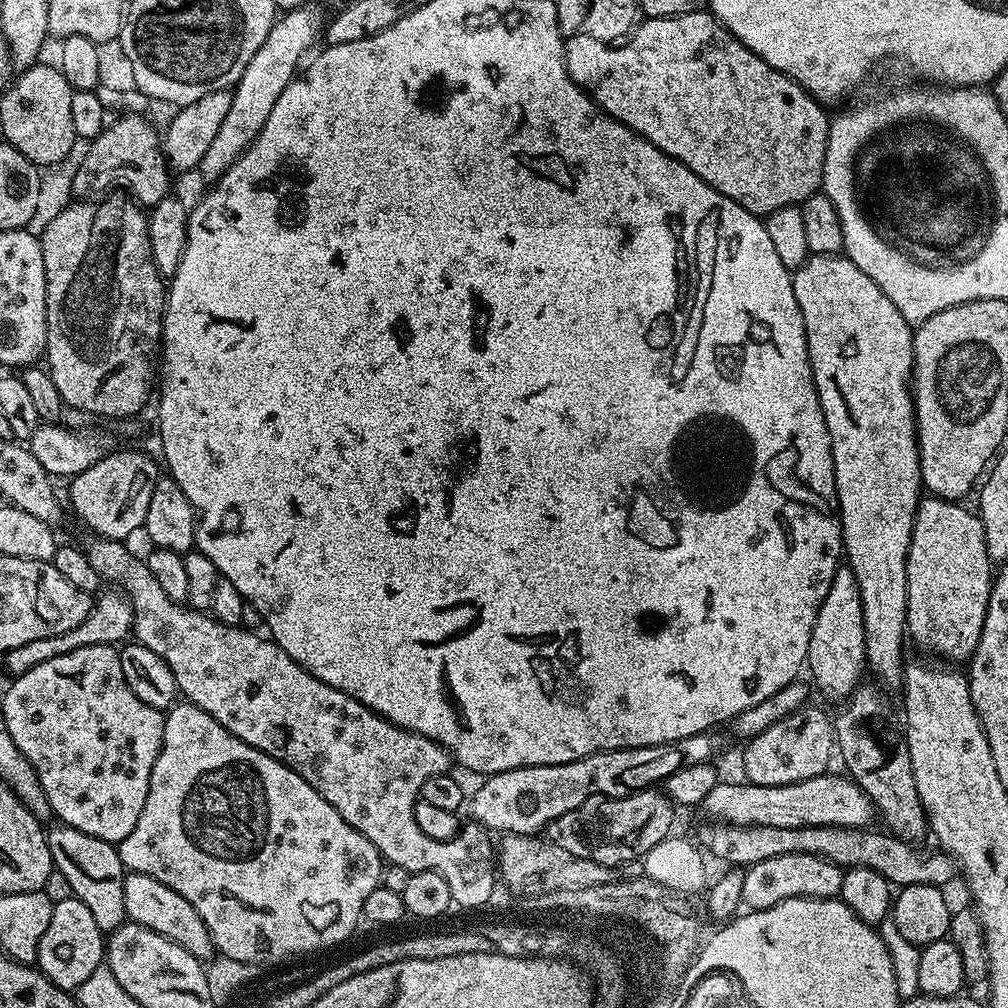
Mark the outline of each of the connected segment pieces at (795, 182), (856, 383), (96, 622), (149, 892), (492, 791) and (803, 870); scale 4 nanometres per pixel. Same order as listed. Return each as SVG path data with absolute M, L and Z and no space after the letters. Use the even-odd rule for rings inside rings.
M707 10L687 12L681 16L654 16L641 19L631 33L630 39L619 46L588 37L588 85L584 87L584 91L607 116L622 122L630 130L634 130L642 138L658 146L658 150L662 150L670 158L681 160L691 172L698 174L698 178L705 180L711 188L718 190L726 198L738 202L738 206L750 210L755 216L767 218L774 210L782 210L791 204L803 205L804 201L815 192L821 191L820 179L822 162L826 158L829 113L824 113L827 111L820 101L814 99L802 85L794 83L786 74L782 74L777 68L771 68L765 60L758 58L758 54L742 46L742 42L738 42L738 38L734 38L734 34L730 34L730 30L726 30L723 24Z
M843 254L835 256L813 256L809 255L804 265L792 272L792 285L794 286L794 298L798 298L798 306L802 314L802 326L806 326L806 346L808 347L808 357L810 358L810 366L812 367L812 377L816 383L816 393L820 399L822 406L822 414L826 422L826 430L830 434L830 446L832 447L832 457L834 458L834 478L836 479L836 503L840 509L840 534L842 537L842 552L846 557L846 566L854 574L854 578L858 582L858 590L862 598L862 622L866 630L866 658L868 659L867 667L870 672L881 680L879 683L899 685L904 679L904 666L906 657L904 657L904 640L906 644L906 633L908 630L908 619L906 618L906 610L908 609L908 591L906 590L906 562L908 561L908 551L910 550L910 538L914 530L914 518L916 517L916 507L920 505L922 499L922 481L920 479L920 447L916 441L916 406L912 402L912 390L910 381L912 379L912 334L913 325L906 322L906 318L902 318L902 314L898 314L898 306L894 306L894 302L890 298L886 298L886 294L882 294L880 287L874 282L874 278L866 278L866 274L862 274L862 270L858 270L858 266L854 266L854 262L850 262L848 257Z
M104 590L95 597L91 614L81 624L74 626L74 630L58 634L54 638L37 638L35 642L26 642L26 646L14 646L14 650L3 653L4 668L9 672L9 677L15 678L26 674L26 670L34 670L38 662L50 662L50 658L58 658L58 654L70 654L70 650L78 650L82 646L123 645L133 635L132 603L123 592L108 591L112 592Z
M128 872L124 877L122 894L126 901L126 914L128 920L138 926L146 926L146 930L154 930L162 934L162 938L170 938L170 942L178 942L182 950L194 954L197 960L208 962L214 956L212 939L206 930L206 922L198 918L198 910L178 894L178 890L170 890L158 878L150 878L150 874Z
M699 732L696 736L669 744L645 748L620 748L617 752L595 752L574 762L543 764L496 772L481 779L476 793L471 793L471 819L493 834L535 837L562 814L575 810L591 795L608 797L632 795L644 789L655 789L661 782L684 767L709 763L720 748L716 734Z
M782 854L782 858L766 858L766 862L753 864L744 872L742 901L749 909L769 908L780 900L795 896L813 896L819 900L840 895L845 869L814 854Z

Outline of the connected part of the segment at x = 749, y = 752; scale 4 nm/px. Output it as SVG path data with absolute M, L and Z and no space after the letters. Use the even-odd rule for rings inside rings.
M805 706L799 708L794 714L774 722L762 734L752 737L744 746L744 776L743 779L749 784L758 786L782 786L802 782L806 778L825 775L829 771L828 763L834 760L834 749L836 748L836 733L833 721L820 708Z

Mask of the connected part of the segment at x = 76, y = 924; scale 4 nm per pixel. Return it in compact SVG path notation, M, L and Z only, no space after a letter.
M57 899L52 905L50 926L46 926L46 934L42 934L36 964L51 984L75 990L90 978L90 974L94 974L94 970L98 970L100 964L105 963L106 936L98 922L94 922L94 914L90 914L90 909L81 900L67 899Z

